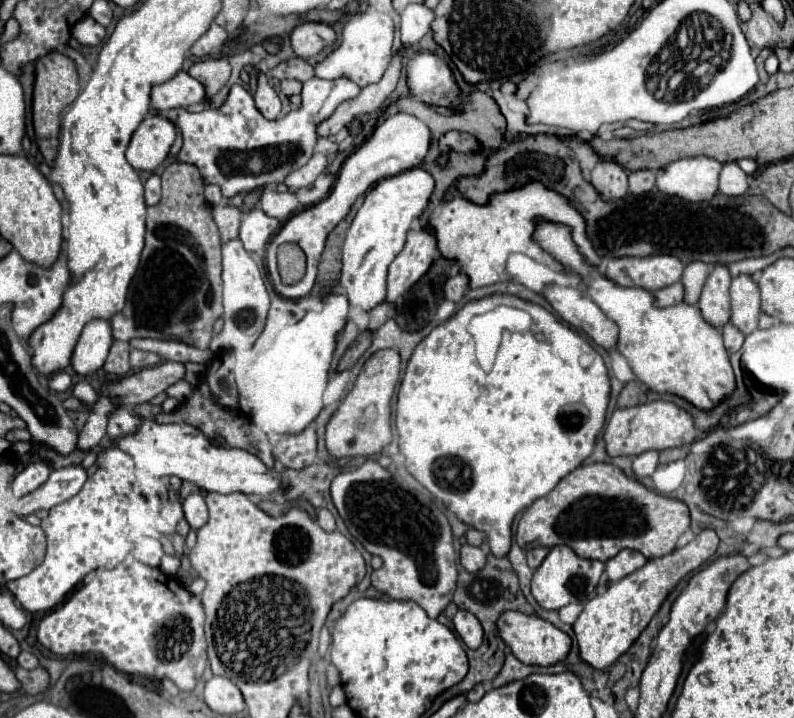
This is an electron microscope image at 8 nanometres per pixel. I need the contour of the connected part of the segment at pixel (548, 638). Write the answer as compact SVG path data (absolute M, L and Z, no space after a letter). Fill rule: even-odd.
M506 612L498 620L500 636L512 650L512 654L522 662L522 664L534 664L534 666L552 666L562 662L570 648L572 648L572 638L556 628L554 624L538 618L538 616L526 616L522 612Z

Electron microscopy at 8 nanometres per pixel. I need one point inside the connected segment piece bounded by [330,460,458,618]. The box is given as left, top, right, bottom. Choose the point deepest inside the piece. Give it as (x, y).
(399, 522)

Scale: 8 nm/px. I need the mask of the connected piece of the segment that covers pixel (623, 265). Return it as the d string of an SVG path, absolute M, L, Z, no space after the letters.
M654 254L648 258L610 258L604 264L604 276L614 278L622 286L642 286L650 292L666 288L680 280L684 264L670 254Z

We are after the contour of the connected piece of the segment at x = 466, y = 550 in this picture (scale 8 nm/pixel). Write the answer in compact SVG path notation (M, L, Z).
M464 544L464 546L460 548L460 564L462 564L462 568L468 570L468 572L478 572L478 570L482 570L484 564L486 564L486 554L484 554L480 548L476 548L476 546Z

